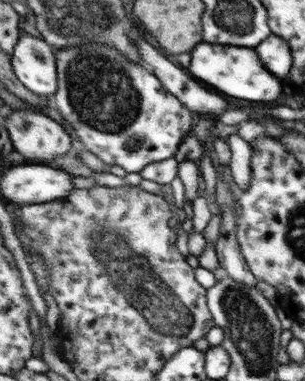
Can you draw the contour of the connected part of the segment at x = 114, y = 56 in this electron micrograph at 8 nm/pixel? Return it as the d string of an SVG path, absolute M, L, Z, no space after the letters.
M106 44L76 45L74 49L53 51L56 57L57 91L54 105L70 125L82 145L106 165L118 165L128 173L139 173L149 163L172 158L180 139L190 129L190 111L144 67L126 61L119 51Z

